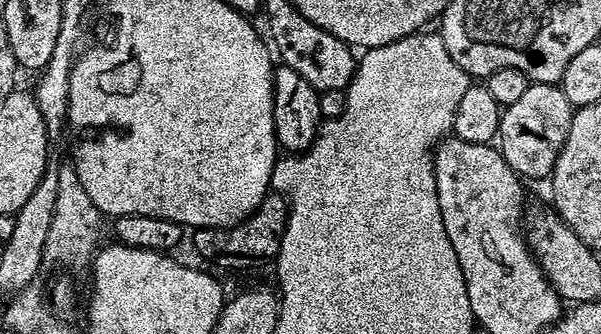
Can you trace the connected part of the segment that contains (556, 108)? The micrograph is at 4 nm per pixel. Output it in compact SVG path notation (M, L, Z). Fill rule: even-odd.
M529 83L525 93L510 103L500 114L498 148L500 154L521 178L544 177L551 174L554 163L566 143L574 107L560 90L559 84Z

